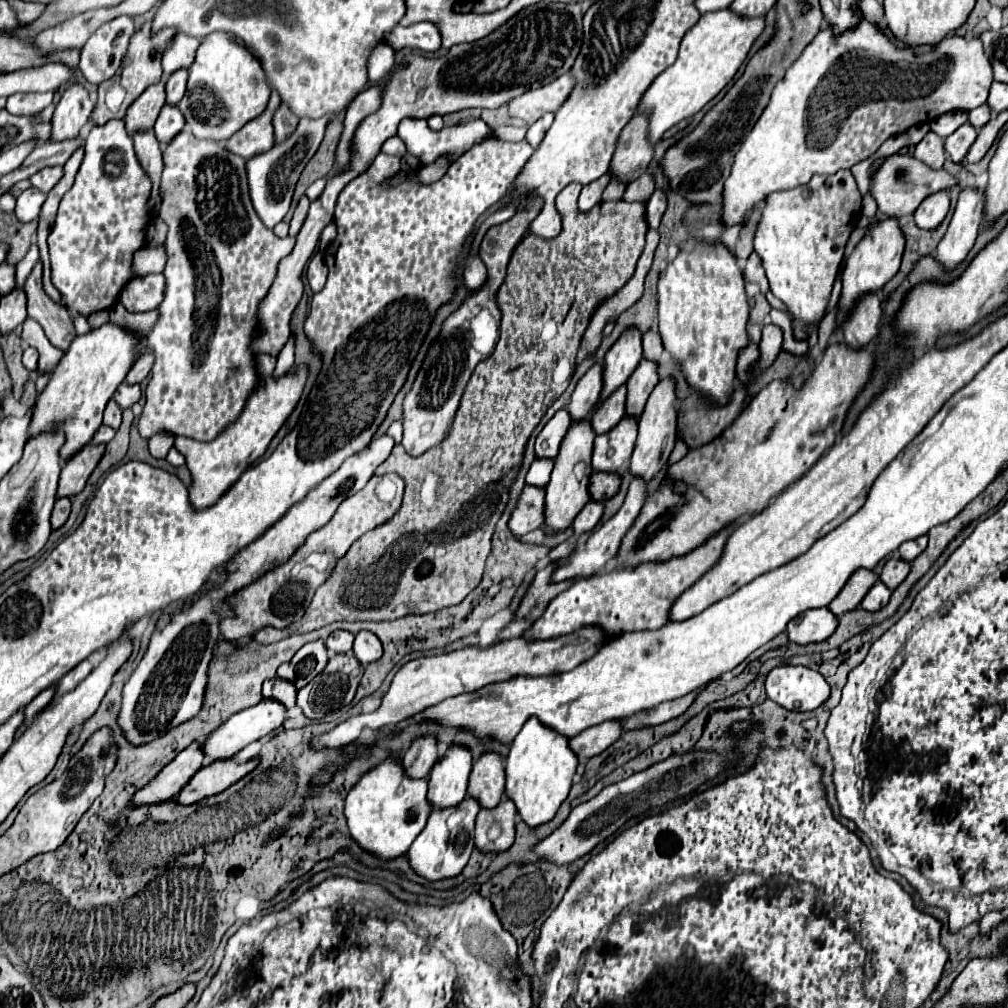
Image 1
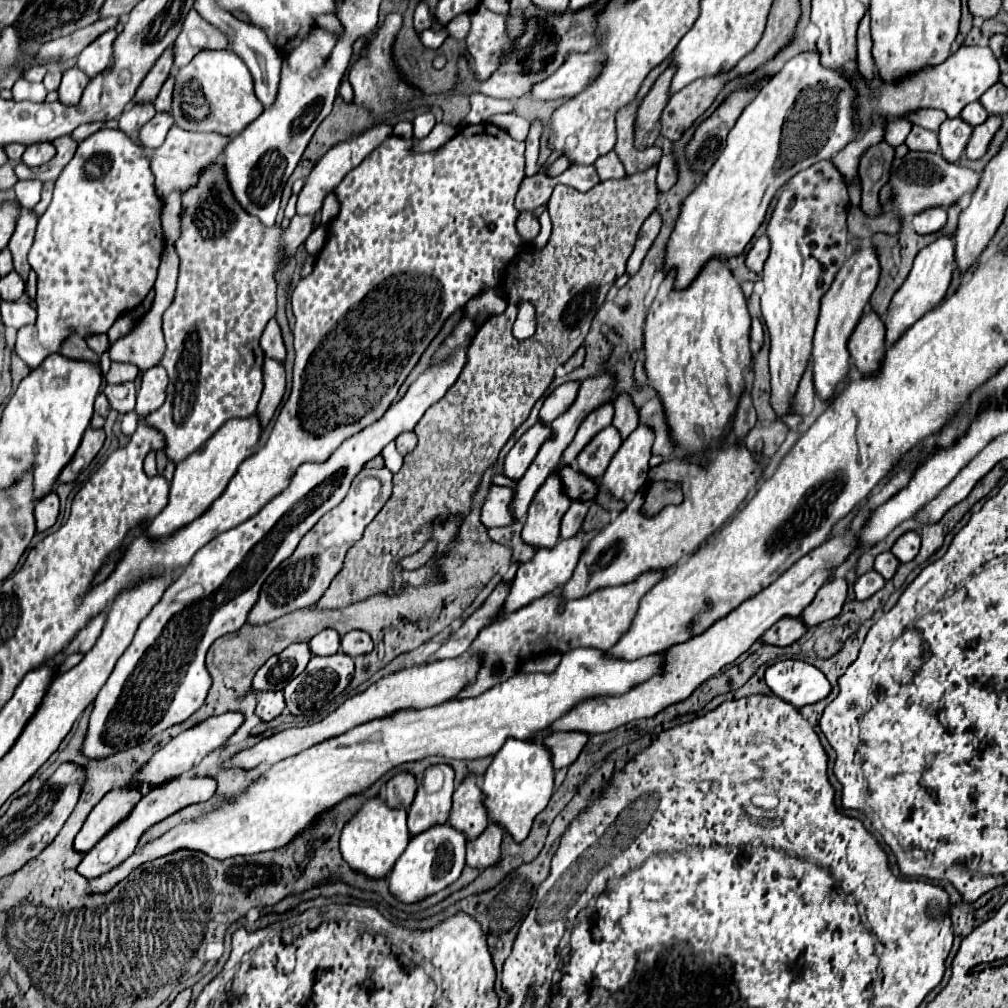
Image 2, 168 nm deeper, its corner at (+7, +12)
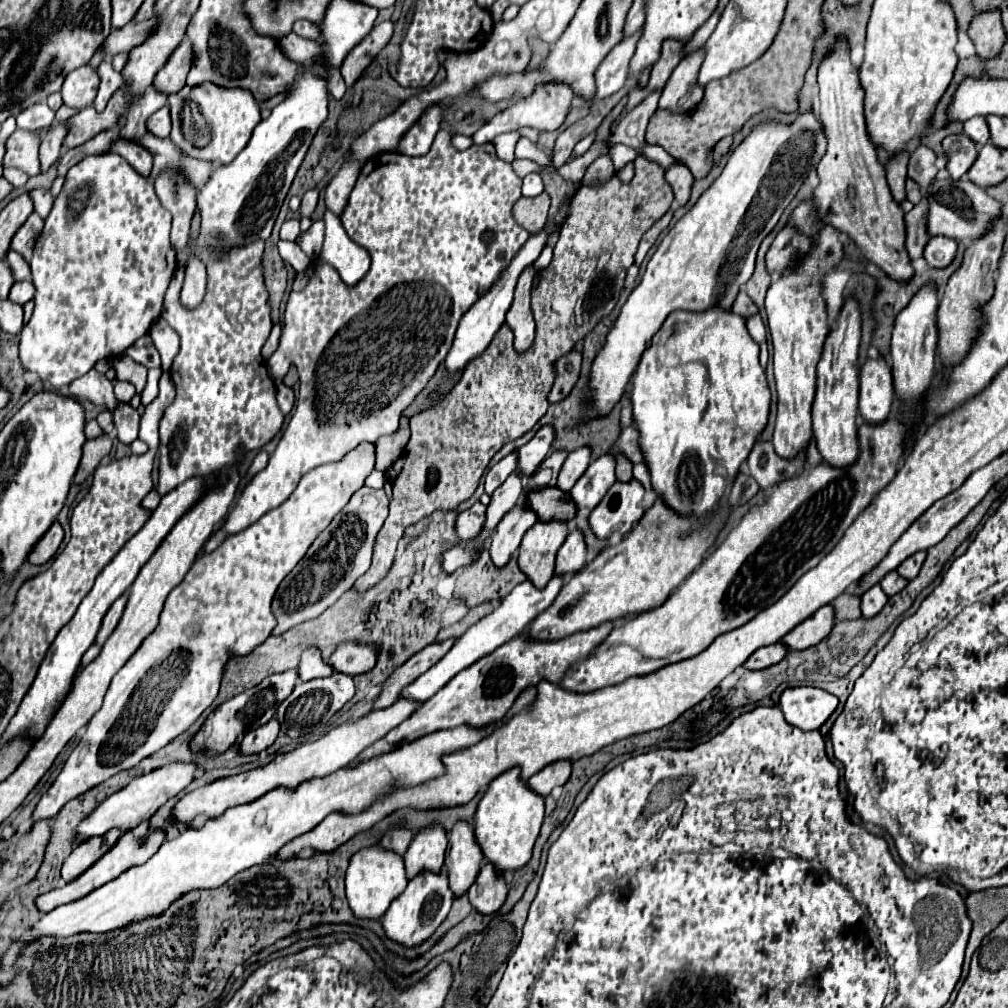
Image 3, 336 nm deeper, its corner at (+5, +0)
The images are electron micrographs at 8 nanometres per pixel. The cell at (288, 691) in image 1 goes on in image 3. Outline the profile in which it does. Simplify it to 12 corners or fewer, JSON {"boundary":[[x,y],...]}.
{"boundary":[[277,719],[243,737],[237,751],[253,755],[265,751],[279,733]]}

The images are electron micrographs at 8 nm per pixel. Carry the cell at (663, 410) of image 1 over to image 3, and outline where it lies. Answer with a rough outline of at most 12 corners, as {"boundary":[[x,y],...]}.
{"boundary":[[615,483],[591,511],[597,539],[625,537],[643,517],[641,483]]}

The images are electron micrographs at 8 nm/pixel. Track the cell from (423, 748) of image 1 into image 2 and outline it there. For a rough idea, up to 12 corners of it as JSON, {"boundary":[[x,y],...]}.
{"boundary":[[399,771],[385,785],[387,803],[409,807],[417,781]]}

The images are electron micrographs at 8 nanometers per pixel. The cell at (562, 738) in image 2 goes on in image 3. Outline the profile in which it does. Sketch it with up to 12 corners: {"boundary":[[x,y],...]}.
{"boundary":[[557,761],[527,781],[527,787],[547,797],[569,779],[571,763]]}

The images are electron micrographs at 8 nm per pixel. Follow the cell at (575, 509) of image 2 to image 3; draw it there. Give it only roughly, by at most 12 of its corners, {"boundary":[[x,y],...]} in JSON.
{"boundary":[[575,529],[557,553],[555,575],[585,567],[583,535]]}

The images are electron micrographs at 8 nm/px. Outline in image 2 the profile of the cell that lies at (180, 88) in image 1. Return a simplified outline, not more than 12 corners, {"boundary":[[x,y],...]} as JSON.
{"boundary":[[171,73],[153,103],[157,111],[171,109],[175,77]]}

